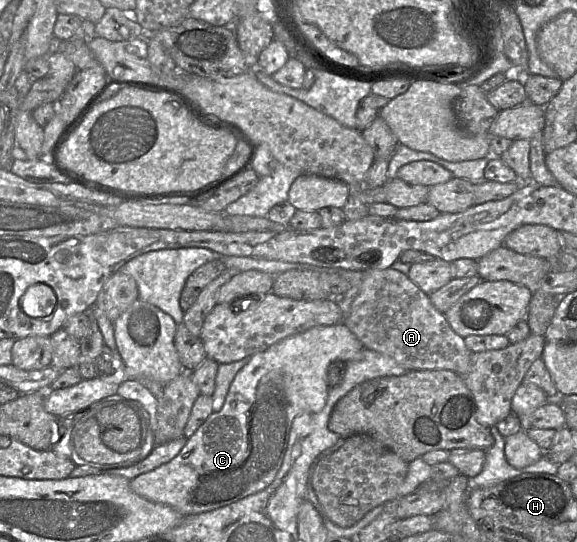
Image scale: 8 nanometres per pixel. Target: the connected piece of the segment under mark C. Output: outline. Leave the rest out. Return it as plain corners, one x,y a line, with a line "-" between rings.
342,321
334,325
312,327
253,355
234,377
222,409
207,418
170,462
132,479
132,491
189,516
227,506
265,489
273,482
282,466
295,416
303,412
319,412
325,406
329,390
329,364
337,360
347,362
360,359
363,349
361,341

